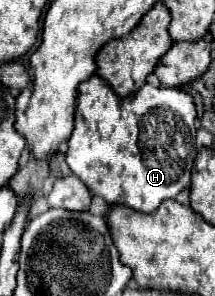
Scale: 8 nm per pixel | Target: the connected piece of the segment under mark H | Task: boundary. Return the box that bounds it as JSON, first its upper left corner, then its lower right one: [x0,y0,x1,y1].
[49,74,197,214]

